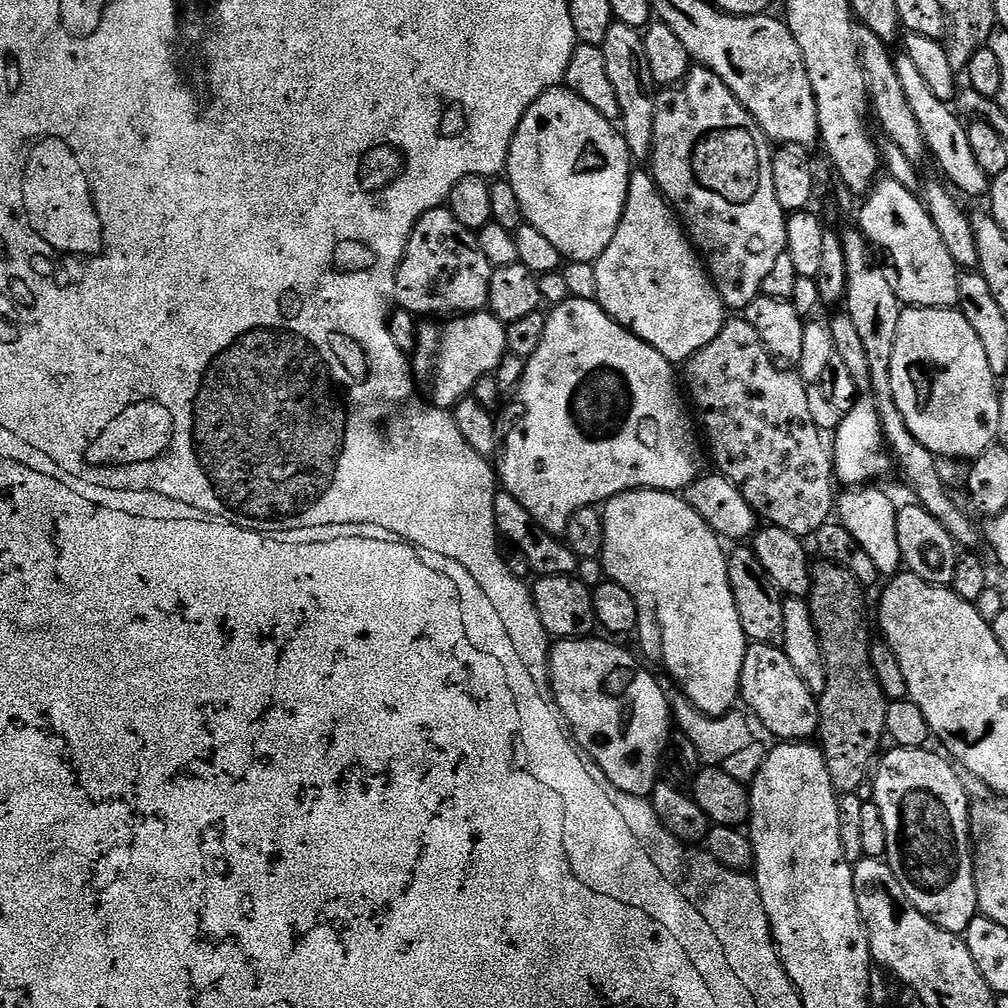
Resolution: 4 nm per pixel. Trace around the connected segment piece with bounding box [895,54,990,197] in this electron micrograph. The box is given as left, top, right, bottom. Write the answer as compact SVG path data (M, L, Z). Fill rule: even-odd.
M906 54L897 55L895 62L898 79L901 80L902 90L906 93L906 102L910 102L910 110L914 110L918 126L922 126L922 138L928 143L931 159L933 161L936 159L937 166L944 171L943 179L957 193L965 192L968 196L987 197L990 192L990 177L984 173L982 166L978 166L978 158L974 158L974 149L970 147L965 121L957 115L949 101L934 98L930 86L926 86L921 72L914 67L914 62Z

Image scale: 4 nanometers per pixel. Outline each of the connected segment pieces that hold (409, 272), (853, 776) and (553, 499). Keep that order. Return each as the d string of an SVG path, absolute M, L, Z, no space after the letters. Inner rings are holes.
M441 206L422 214L410 234L410 242L404 251L402 262L396 271L395 303L405 308L417 318L432 318L435 312L452 312L448 314L467 314L487 309L488 290L493 266L486 262L482 246L478 246L476 233L470 231L447 206Z
M827 562L819 566L813 571L812 590L806 597L826 666L826 690L818 698L818 744L824 753L832 787L837 793L852 794L869 779L870 769L881 751L880 739L883 741L886 736L884 723L889 701L868 660L870 639L864 625L862 585L838 566Z
M575 298L563 300L547 313L547 318L542 342L534 350L534 354L527 357L524 376L520 380L518 395L520 395L520 404L524 407L524 417L520 420L520 428L512 428L505 436L504 433L502 436L502 447L498 452L499 487L509 492L514 498L518 498L522 506L526 506L526 510L530 510L530 518L534 518L534 522L538 522L542 530L559 537L563 537L566 522L570 520L570 514L574 514L574 510L603 505L623 492L635 492L637 488L653 488L655 492L683 493L684 489L701 475L702 468L700 468L700 452L696 449L696 436L692 433L692 424L684 413L684 404L680 401L679 390L676 389L678 372L672 361L658 354L658 350L642 342L633 332L626 331L618 321L609 318L595 300Z

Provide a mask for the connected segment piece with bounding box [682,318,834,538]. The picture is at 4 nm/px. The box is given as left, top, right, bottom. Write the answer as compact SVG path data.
M728 318L714 342L702 346L702 350L695 352L683 365L682 380L688 383L692 404L708 435L715 471L740 491L761 521L773 528L790 530L795 536L812 538L834 516L834 460L829 449L828 452L824 449L822 431L810 418L806 383L799 371L787 372L784 368L787 367L781 366L768 353L762 338L758 338L758 330L754 330L750 322Z

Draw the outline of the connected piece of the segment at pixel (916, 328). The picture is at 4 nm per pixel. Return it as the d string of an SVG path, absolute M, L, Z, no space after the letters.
M905 307L900 313L898 330L894 338L894 352L890 358L890 390L894 392L894 402L898 410L902 412L902 418L906 420L906 426L926 450L930 450L937 458L949 456L952 460L971 461L973 458L982 455L982 453L997 443L1000 430L1000 394L998 391L998 377L990 370L990 362L986 362L986 352L982 347L982 342L978 342L978 334L974 334L970 322L966 322L964 315L956 308L913 308Z

